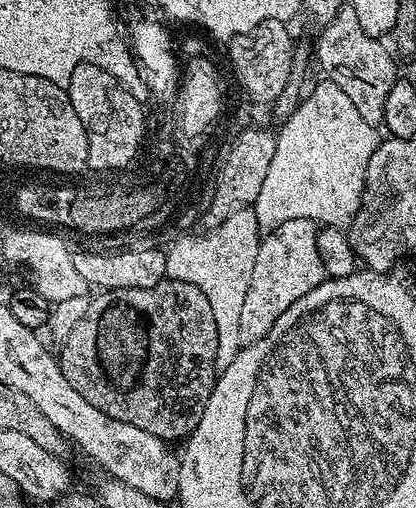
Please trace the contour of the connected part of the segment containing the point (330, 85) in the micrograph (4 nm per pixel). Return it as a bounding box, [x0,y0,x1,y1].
[251,79,381,234]

